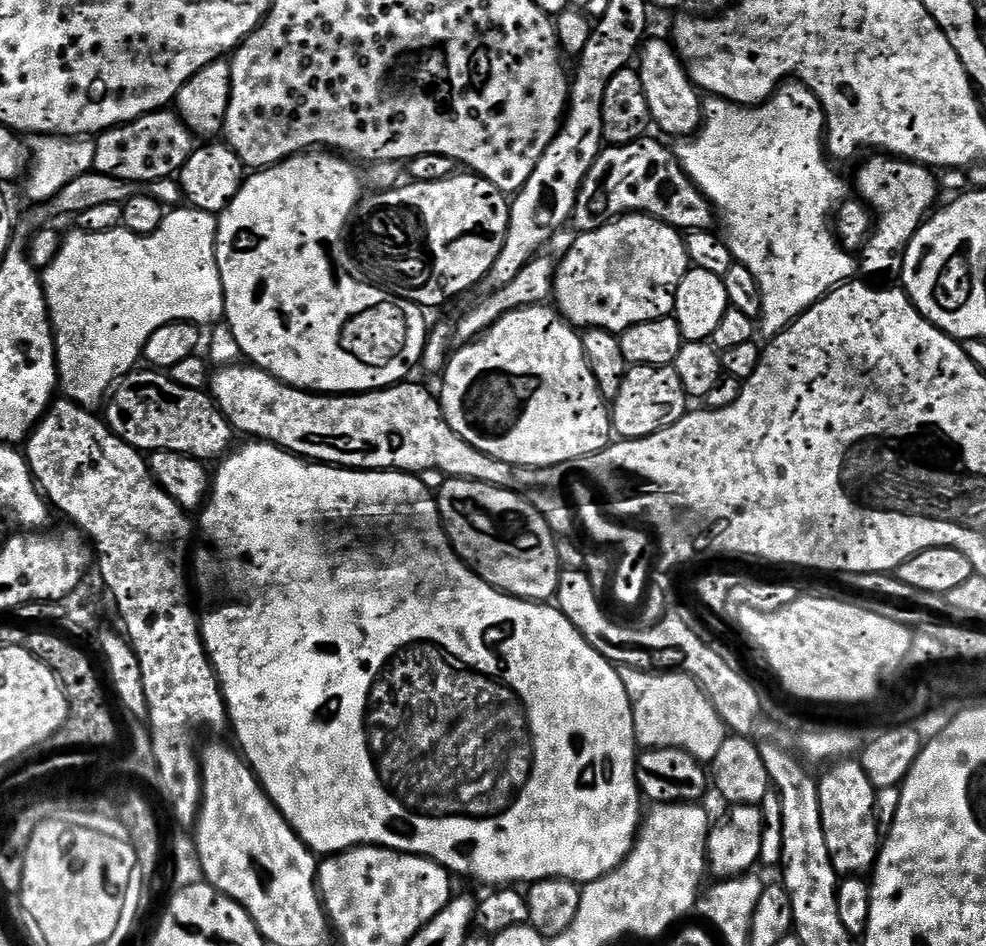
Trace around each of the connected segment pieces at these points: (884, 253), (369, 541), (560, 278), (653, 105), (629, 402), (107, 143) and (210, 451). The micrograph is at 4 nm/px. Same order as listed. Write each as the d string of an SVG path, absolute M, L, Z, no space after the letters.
M872 154L856 172L859 199L874 213L874 227L858 260L861 273L868 276L899 277L904 269L904 255L926 217L933 211L936 200L936 176L933 169L902 160L898 156Z
M244 442L244 443L248 443L248 444L244 444L244 445L242 445L242 446L241 446L241 448L240 448L240 449L238 449L238 448L239 448L239 447L237 447L237 448L236 448L236 449L235 449L235 450L232 450L232 451L229 451L229 452L228 452L228 453L227 453L227 455L225 455L225 456L224 456L224 457L223 457L223 459L221 459L221 460L220 460L220 461L219 461L219 464L218 464L218 467L220 467L220 469L218 469L218 470L217 470L217 472L214 472L214 475L213 475L213 476L212 476L212 477L211 477L211 480L210 480L210 495L209 495L209 497L208 497L208 499L207 499L207 501L206 501L206 503L205 503L205 505L204 505L204 507L203 507L203 509L202 509L202 511L201 511L201 512L200 512L200 513L199 513L199 516L200 516L200 515L201 515L201 516L200 516L200 524L199 524L199 520L198 520L198 528L199 528L199 531L200 531L200 528L201 528L201 530L202 530L202 531L204 531L204 533L202 533L202 534L201 534L201 536L200 536L200 533L199 533L199 536L198 536L198 543L197 543L197 544L196 544L196 545L195 545L195 548L194 548L194 560L195 560L195 556L196 556L196 580L195 580L195 576L194 576L194 584L195 584L195 587L196 587L196 584L197 584L197 586L198 586L198 587L200 587L200 592L201 592L201 594L202 594L202 595L204 595L204 596L209 596L209 598L210 598L210 599L212 599L212 605L210 605L210 606L209 606L209 608L208 608L208 609L206 609L206 610L205 610L205 612L202 612L202 615L201 615L201 616L200 616L200 636L201 636L201 637L202 637L202 639L204 639L204 648L205 648L205 650L206 650L206 651L208 651L208 657L209 657L209 658L210 658L210 659L212 659L212 668L213 668L213 670L215 670L215 671L216 671L216 677L217 677L217 678L218 678L218 682L219 682L219 683L220 683L220 692L221 692L221 694L222 694L222 695L223 695L223 696L224 696L224 704L225 704L225 706L226 706L226 707L227 707L227 708L228 708L228 719L229 719L229 721L230 721L230 728L233 728L233 730L234 730L234 731L236 731L236 740L237 740L237 742L236 742L236 741L235 741L235 743L236 743L236 744L237 744L237 745L238 745L238 748L239 748L239 751L240 751L240 752L241 752L241 753L242 753L242 755L243 755L243 757L244 757L244 759L245 759L245 760L247 760L247 761L248 761L248 763L249 763L249 764L251 764L251 765L252 765L252 770L253 770L253 772L255 772L255 774L256 774L256 779L257 779L257 780L259 780L259 781L260 781L260 785L261 785L261 786L263 786L263 788L264 788L264 791L265 791L265 792L267 792L267 794L268 794L268 796L269 796L269 797L270 797L270 798L271 798L271 799L272 799L272 803L273 803L273 804L275 804L275 806L276 806L276 808L277 808L277 809L278 809L278 810L279 810L279 812L281 812L281 814L282 814L282 815L284 815L284 817L285 817L285 818L286 818L286 819L287 819L287 820L288 820L288 824L289 824L289 825L290 825L290 827L292 827L292 829L294 829L294 831L295 831L295 832L296 832L296 834L297 834L297 836L299 836L299 837L300 837L300 839L301 839L301 840L303 840L303 841L304 841L304 843L305 843L305 844L307 844L307 845L308 845L308 847L309 847L309 848L311 848L311 849L312 849L312 851L313 851L313 853L316 853L316 854L321 854L321 853L320 853L320 852L324 852L324 853L323 853L323 854L339 854L339 853L341 853L341 852L347 852L347 851L348 851L348 849L349 849L349 848L358 848L358 847L361 847L361 846L379 846L379 847L381 847L381 848L393 848L393 849L394 849L394 850L395 850L395 852L408 852L408 853L410 853L410 854L411 854L411 856L424 856L424 857L426 857L426 858L427 858L427 859L428 859L428 860L433 860L433 861L434 861L434 863L436 863L436 864L441 864L441 866L443 866L443 867L444 867L444 868L446 868L446 869L448 869L448 871L449 871L449 873L452 873L452 874L455 874L455 875L456 875L456 876L457 876L457 877L459 877L459 876L458 876L458 875L460 875L460 876L469 876L469 878L470 878L470 879L472 879L472 880L477 880L477 882L478 882L478 883L480 883L480 884L492 884L492 885L488 885L488 886L531 886L531 885L533 885L533 884L537 884L537 882L539 882L539 880L573 880L573 881L574 881L574 882L575 882L575 884L579 884L579 885L581 885L581 886L583 886L583 885L585 885L585 884L589 884L589 883L590 883L590 882L594 882L594 881L595 881L595 880L597 880L597 879L598 879L598 878L602 878L602 877L603 877L603 876L605 876L605 875L606 875L606 874L610 874L610 873L611 873L611 872L613 872L613 870L614 870L614 869L616 869L616 868L617 868L617 867L618 867L618 866L619 866L619 865L620 865L620 863L622 863L622 861L623 861L623 860L624 860L624 859L626 859L626 858L627 858L627 857L628 857L628 856L629 856L629 854L630 854L630 853L632 853L632 848L633 848L633 846L634 846L634 845L636 845L636 838L637 838L637 835L638 835L638 833L639 833L639 831L640 831L640 829L641 829L641 827L642 827L642 808L641 808L641 812L640 812L640 800L641 800L641 801L642 801L642 793L641 793L641 791L640 791L640 780L639 780L639 779L638 779L638 778L637 778L637 777L636 777L636 761L637 761L637 759L638 759L638 745L637 745L637 742L636 742L636 727L635 727L635 726L634 726L634 714L633 714L633 713L632 713L632 703L631 703L631 702L630 702L630 698L629 698L629 697L628 697L628 691L627 691L627 690L626 690L626 686L625 686L625 685L624 685L624 683L623 683L623 682L622 682L622 678L621 678L621 677L620 677L620 668L619 668L619 667L617 667L617 665L615 665L615 664L612 664L612 663L610 663L610 661L609 661L609 660L608 660L608 659L607 659L607 658L605 658L605 656L603 656L603 655L602 655L602 654L598 654L598 650L594 650L594 646L590 646L590 642L586 642L586 638L582 638L582 634L581 634L581 633L580 633L580 631L579 631L579 630L577 630L577 629L576 629L576 628L575 628L575 627L574 627L574 626L573 626L573 625L572 625L572 624L571 624L571 622L569 622L569 621L568 621L568 619L567 619L567 618L566 618L566 614L562 614L562 613L561 613L561 612L560 612L560 610L559 610L559 608L557 608L557 607L555 607L555 606L553 606L553 605L552 605L552 604L551 604L551 603L548 603L548 602L537 602L537 601L534 601L534 600L519 600L519 599L518 599L518 598L517 598L517 597L516 597L516 596L507 596L507 594L506 594L506 593L505 593L505 592L500 592L500 591L498 591L498 589L496 589L496 588L492 588L492 587L491 587L491 586L490 586L490 585L488 585L488 584L487 584L487 583L486 583L486 581L485 581L485 580L483 580L483 579L482 579L482 577L480 577L480 576L478 576L478 575L476 575L476 573L475 573L475 572L473 572L473 571L472 571L472 569L471 569L471 568L469 568L469 567L468 567L468 565L467 565L467 564L465 564L465 563L464 563L464 561L463 561L463 560L461 560L461 559L460 559L460 557L459 557L459 556L457 556L457 554L456 554L456 551L455 551L455 550L453 550L453 548L452 548L452 546L451 546L451 544L449 544L449 542L448 542L448 533L447 533L447 532L445 532L445 531L444 531L444 526L443 526L443 523L442 523L442 521L441 521L441 518L440 518L440 509L439 509L439 507L438 507L438 504L437 504L437 501L436 501L436 500L435 500L435 499L434 499L434 496L433 496L433 493L431 493L431 492L429 492L429 490L428 490L428 487L427 487L427 486L425 486L425 484L423 484L423 483L422 483L422 482L421 482L421 481L420 481L420 478L419 478L419 475L416 475L416 474L413 474L413 473L411 473L411 472L393 472L393 471L391 471L391 470L389 470L389 471L387 471L387 472L366 472L366 471L363 471L363 470L361 470L361 469L358 469L358 468L338 468L338 467L336 467L336 465L334 465L334 464L321 464L321 463L319 463L319 462L313 462L313 461L310 461L310 460L306 460L306 459L303 459L303 458L301 458L301 457L298 457L298 456L293 456L293 455L292 455L292 453L290 453L290 452L287 452L287 450L285 450L285 449L284 449L284 448L280 448L280 447L279 447L279 446L278 446L278 445L276 445L276 444L266 444L266 443L263 443L263 442Z
M633 212L609 220L598 230L579 233L575 238L568 253L559 257L556 278L552 282L555 307L573 328L601 328L619 334L630 326L638 326L638 322L654 322L675 313L678 282L682 282L690 267L685 237L680 229L643 212Z
M645 39L638 53L638 71L645 87L646 102L650 102L652 124L668 136L687 138L695 136L704 123L704 105L701 93L684 68L684 62L667 39Z
M637 364L629 367L618 398L611 401L612 426L617 437L626 440L646 438L658 430L666 430L689 411L690 397L678 378L675 367L655 368Z
M172 110L151 112L142 118L132 120L129 124L119 124L117 128L107 128L95 137L94 169L102 174L110 174L110 178L122 178L126 182L134 182L147 186L155 180L166 180L175 177L194 151L194 137L184 125L179 115Z
M160 370L140 371L129 372L123 380L117 383L107 397L108 416L106 415L106 423L114 435L145 454L173 452L183 456L193 456L194 459L201 462L219 461L233 447L234 429L232 423L220 413L220 407L207 391L190 390L186 386L178 386L178 382L174 382L171 375Z

